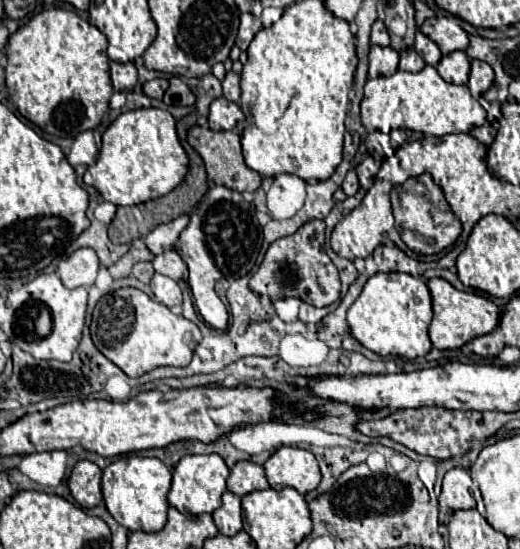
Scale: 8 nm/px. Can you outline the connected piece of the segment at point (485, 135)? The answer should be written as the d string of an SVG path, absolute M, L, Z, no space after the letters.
M484 123L482 127L474 127L474 129L470 131L470 135L472 135L472 137L476 137L480 143L484 143L484 145L490 145L490 143L494 141L496 129L494 129L490 123Z

